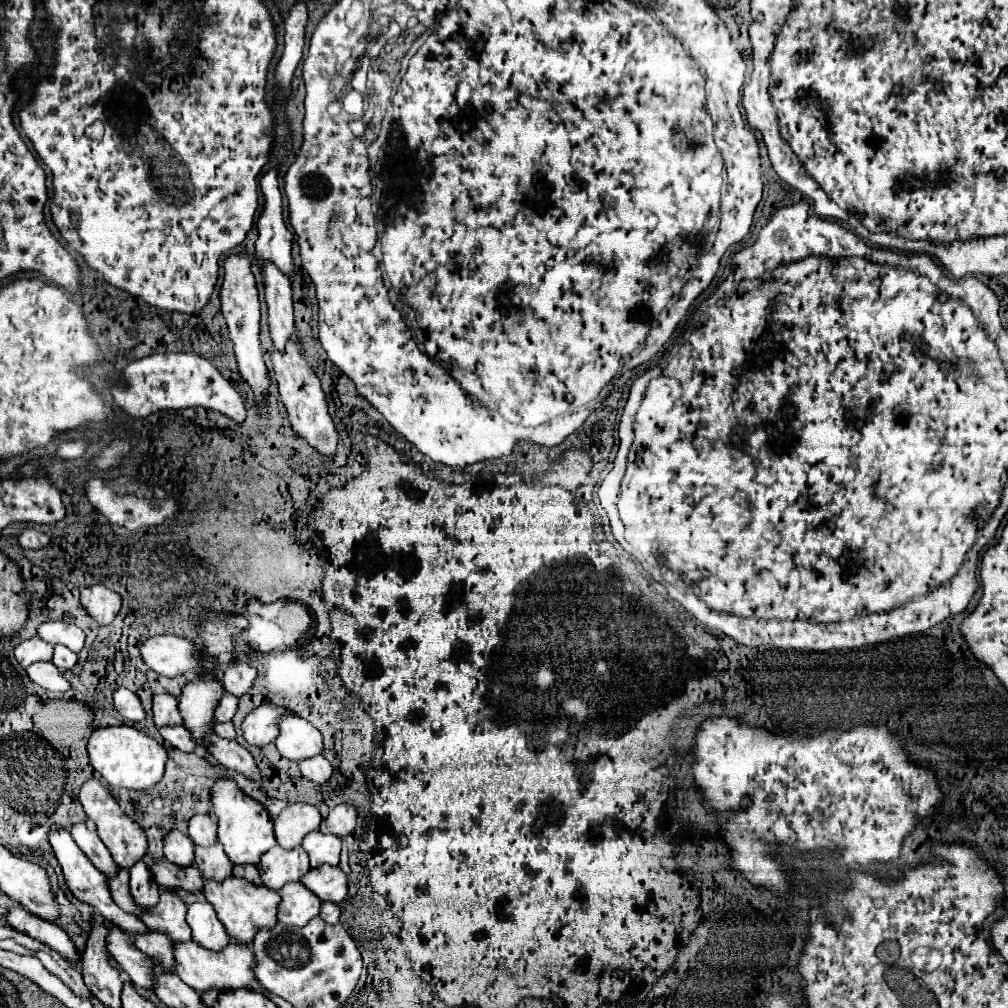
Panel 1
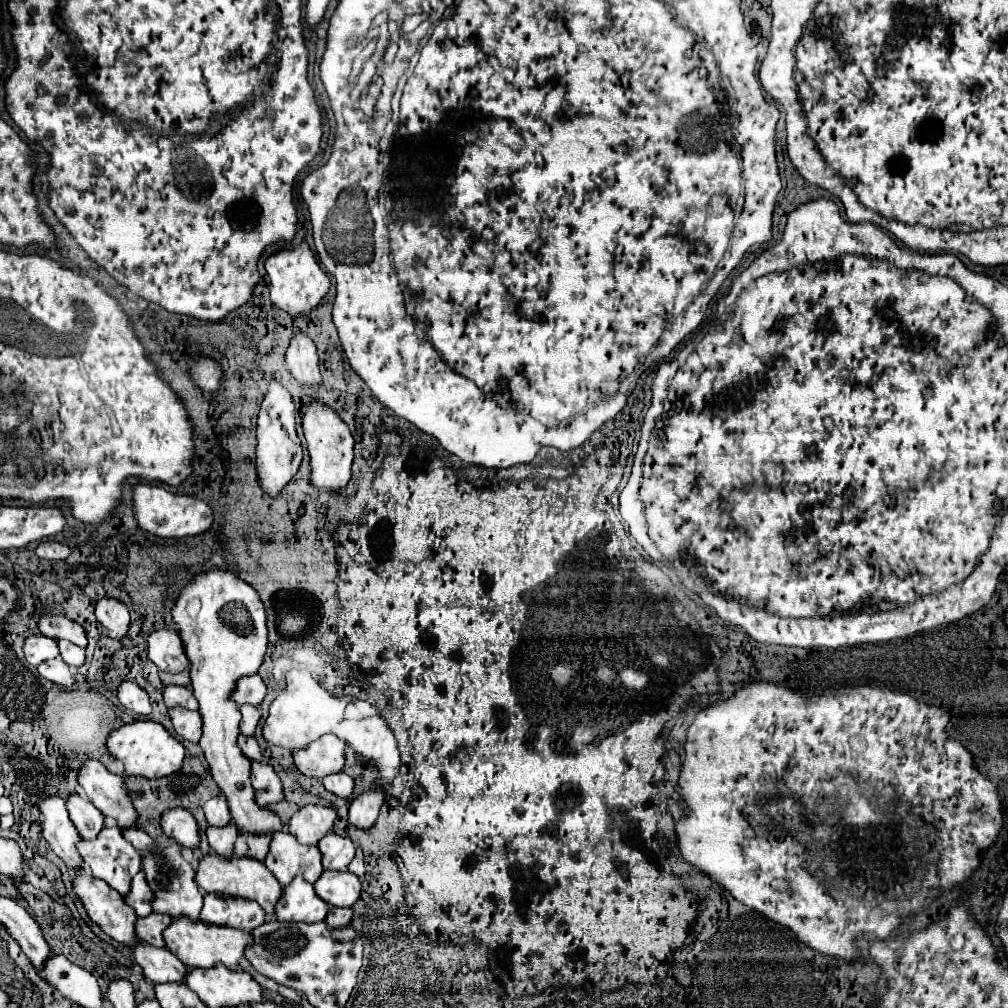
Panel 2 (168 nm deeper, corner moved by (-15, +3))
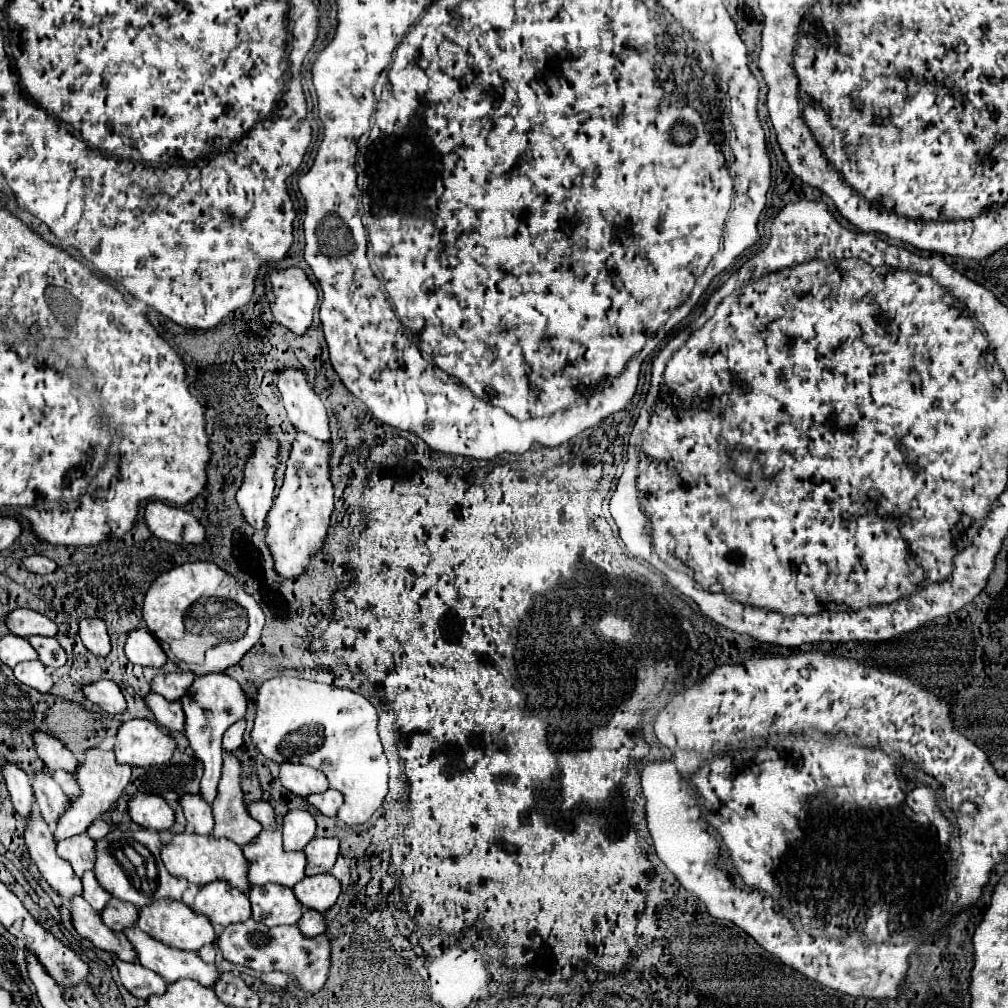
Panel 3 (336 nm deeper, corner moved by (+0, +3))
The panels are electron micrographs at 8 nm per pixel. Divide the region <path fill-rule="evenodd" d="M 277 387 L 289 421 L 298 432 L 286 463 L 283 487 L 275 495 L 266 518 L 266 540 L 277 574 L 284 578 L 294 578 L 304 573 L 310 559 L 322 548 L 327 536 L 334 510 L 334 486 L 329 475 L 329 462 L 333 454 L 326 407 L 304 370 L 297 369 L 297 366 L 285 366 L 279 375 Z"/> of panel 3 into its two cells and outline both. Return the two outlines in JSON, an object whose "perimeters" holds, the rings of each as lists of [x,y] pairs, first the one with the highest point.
{"perimeters":[[[[285,366],[278,378],[278,392],[291,424],[314,439],[330,442],[326,407],[314,391],[306,373],[297,366]]],[[[298,431],[292,443],[286,463],[283,487],[275,495],[274,503],[266,518],[267,544],[274,559],[277,574],[294,578],[304,573],[307,564],[322,548],[334,510],[333,483],[331,483],[331,443],[314,439],[304,431]]]]}

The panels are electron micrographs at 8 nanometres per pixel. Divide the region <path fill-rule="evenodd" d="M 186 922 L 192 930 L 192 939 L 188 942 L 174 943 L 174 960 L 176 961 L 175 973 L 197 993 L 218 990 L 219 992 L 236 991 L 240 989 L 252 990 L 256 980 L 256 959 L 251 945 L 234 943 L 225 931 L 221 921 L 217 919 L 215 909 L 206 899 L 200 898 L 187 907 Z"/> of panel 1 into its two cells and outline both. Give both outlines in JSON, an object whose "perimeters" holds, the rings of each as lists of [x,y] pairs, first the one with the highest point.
{"perimeters":[[[[204,898],[187,907],[186,922],[191,927],[192,939],[208,950],[222,952],[233,942],[221,921],[217,919],[212,904]]],[[[193,939],[188,942],[174,943],[175,973],[197,993],[218,990],[219,992],[236,991],[240,989],[252,990],[256,980],[256,959],[251,945],[230,943],[222,952],[213,952]]]]}

